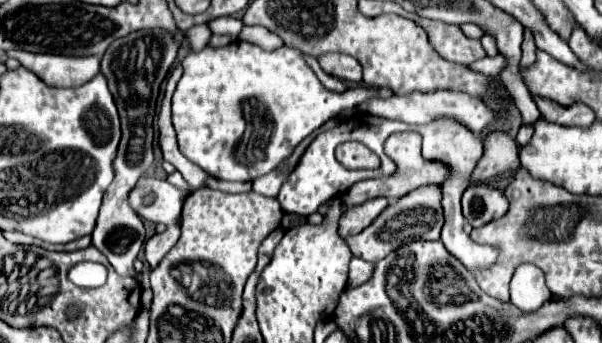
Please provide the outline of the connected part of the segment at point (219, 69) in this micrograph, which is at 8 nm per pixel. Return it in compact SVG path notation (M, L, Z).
M233 41L219 49L205 47L201 51L191 51L181 65L183 77L173 93L173 127L177 131L179 149L207 175L223 181L255 181L257 177L271 173L291 157L297 143L325 121L335 119L341 111L353 109L369 99L389 99L393 95L391 89L367 89L361 85L347 89L343 95L333 95L319 83L315 71L305 61L305 55L287 45L265 51L247 41Z

